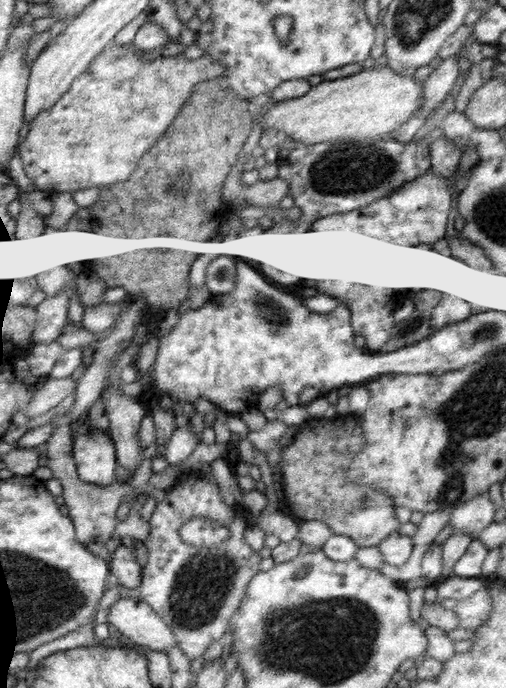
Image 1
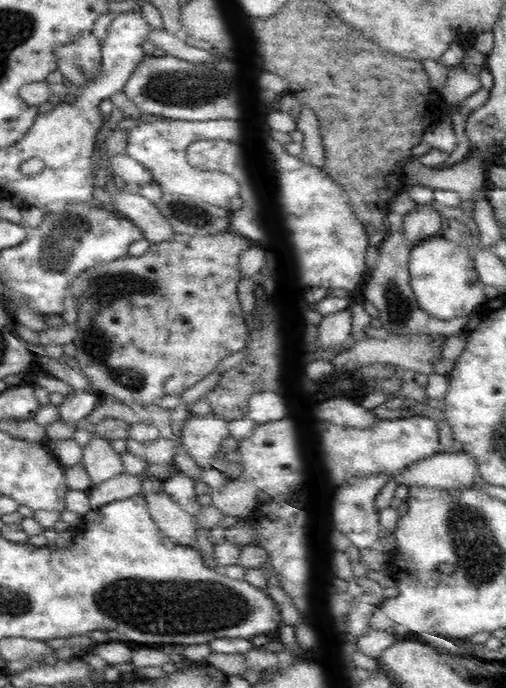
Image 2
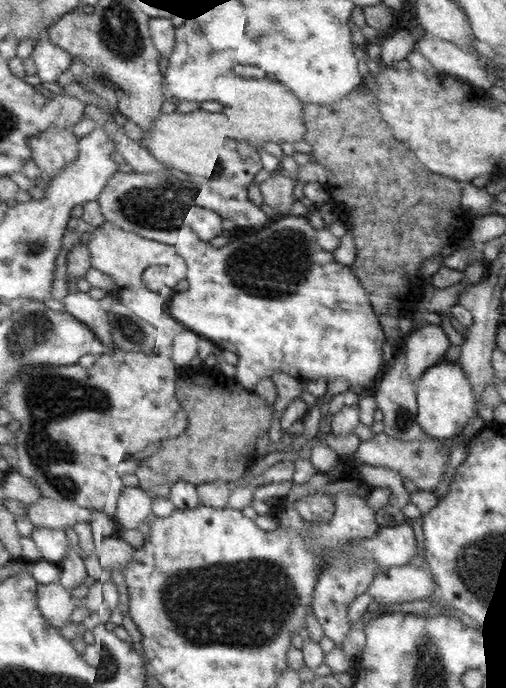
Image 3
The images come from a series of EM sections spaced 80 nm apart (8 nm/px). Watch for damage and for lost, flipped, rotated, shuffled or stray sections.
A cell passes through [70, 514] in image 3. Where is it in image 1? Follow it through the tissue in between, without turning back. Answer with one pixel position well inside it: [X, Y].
[475, 515]

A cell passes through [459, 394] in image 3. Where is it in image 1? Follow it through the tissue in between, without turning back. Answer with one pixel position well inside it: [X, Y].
[95, 455]

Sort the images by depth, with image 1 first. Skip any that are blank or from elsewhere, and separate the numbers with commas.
1, 3, 2

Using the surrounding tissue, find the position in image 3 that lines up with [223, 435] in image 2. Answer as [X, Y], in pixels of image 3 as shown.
[149, 514]

